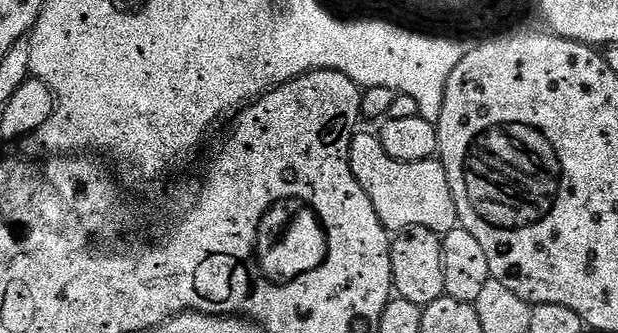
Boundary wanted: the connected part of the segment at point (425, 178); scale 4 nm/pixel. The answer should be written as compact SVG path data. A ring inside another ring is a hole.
M361 132L349 141L349 165L353 177L363 186L367 198L375 206L377 216L386 229L407 226L427 226L432 232L444 234L458 227L457 207L445 167L440 159L403 162L391 158L383 150L380 139L369 132Z

